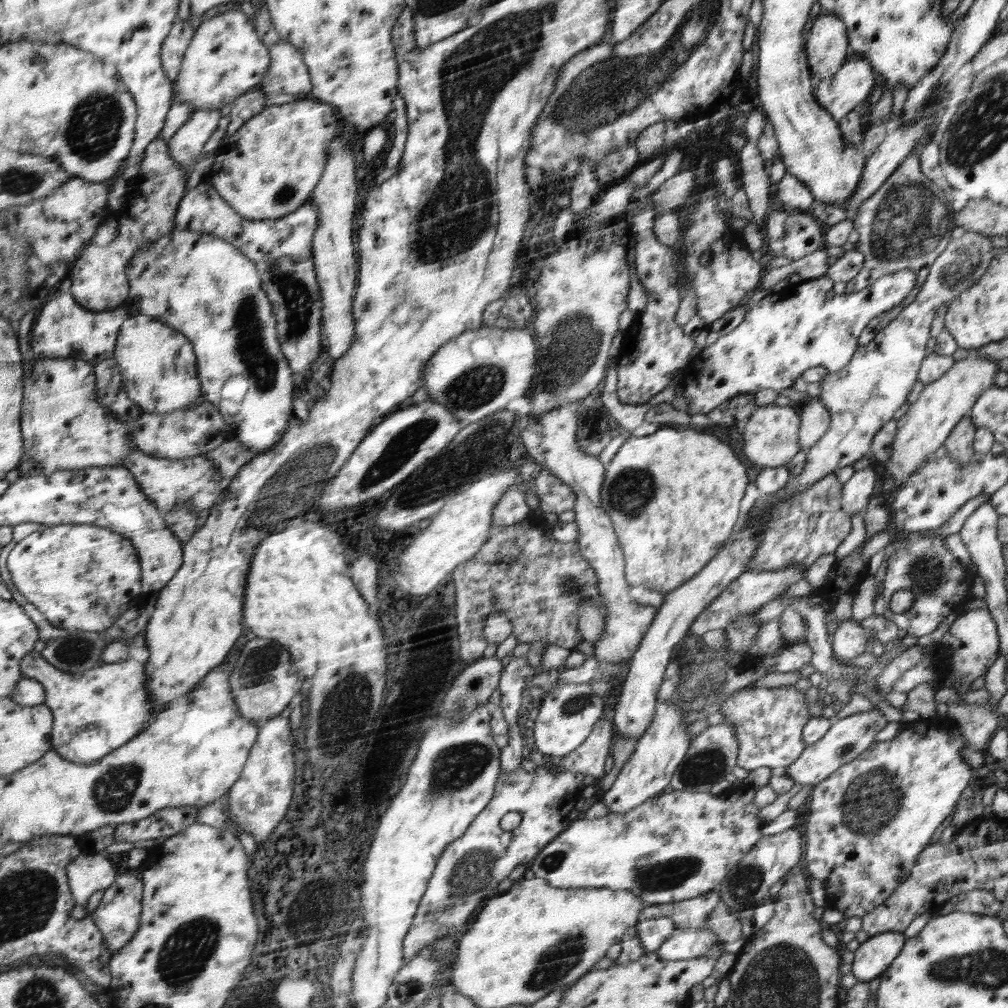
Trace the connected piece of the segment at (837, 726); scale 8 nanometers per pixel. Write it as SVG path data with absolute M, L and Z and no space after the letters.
M880 709L868 711L844 712L832 721L832 728L828 730L820 741L813 745L808 744L804 752L786 770L788 775L796 783L817 785L828 778L832 773L840 769L842 765L853 761L872 745L876 734L888 724L882 716Z

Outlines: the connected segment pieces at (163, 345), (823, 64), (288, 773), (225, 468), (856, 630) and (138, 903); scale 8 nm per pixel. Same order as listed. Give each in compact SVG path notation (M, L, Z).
M152 322L126 330L129 323L122 326L113 362L120 362L125 387L129 397L144 408L143 413L170 414L175 410L189 409L204 398L197 351L182 332L166 323Z
M823 12L814 19L807 32L806 51L816 82L833 76L846 60L846 25L833 12Z
M278 715L269 718L259 727L258 736L249 752L245 772L229 792L228 808L231 818L246 834L256 839L259 848L270 832L284 820L292 798L294 780L294 754L288 718Z
M240 439L227 440L216 450L206 452L204 456L214 461L224 476L234 478L246 468L250 461L250 452Z
M858 620L842 621L842 625L836 629L832 638L833 655L842 659L851 659L860 656L867 648L869 635L868 629L860 626Z
M134 871L122 873L117 881L108 890L105 890L104 897L92 916L105 934L111 954L112 951L118 952L126 948L135 939L136 933L141 929L144 902L145 879L144 876Z

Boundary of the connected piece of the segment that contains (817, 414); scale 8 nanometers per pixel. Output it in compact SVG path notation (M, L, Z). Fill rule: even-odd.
M817 399L802 404L800 443L802 448L810 448L828 430L831 416L823 402Z

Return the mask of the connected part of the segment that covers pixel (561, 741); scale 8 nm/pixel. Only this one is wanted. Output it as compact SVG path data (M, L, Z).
M558 683L540 701L534 729L529 736L543 755L565 757L584 744L594 725L601 720L602 714L604 714L604 700L594 694L591 683Z

